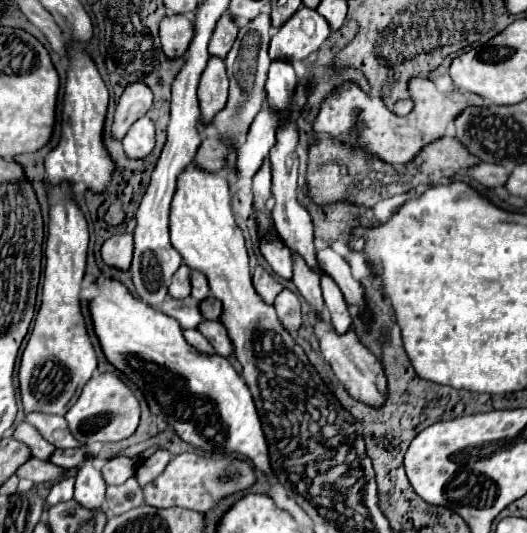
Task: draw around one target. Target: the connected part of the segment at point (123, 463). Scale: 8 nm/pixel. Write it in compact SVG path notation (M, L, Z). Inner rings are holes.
M115 456L105 462L101 472L103 472L103 478L107 484L123 484L129 476L135 474L135 468L137 468L137 464L131 458Z

